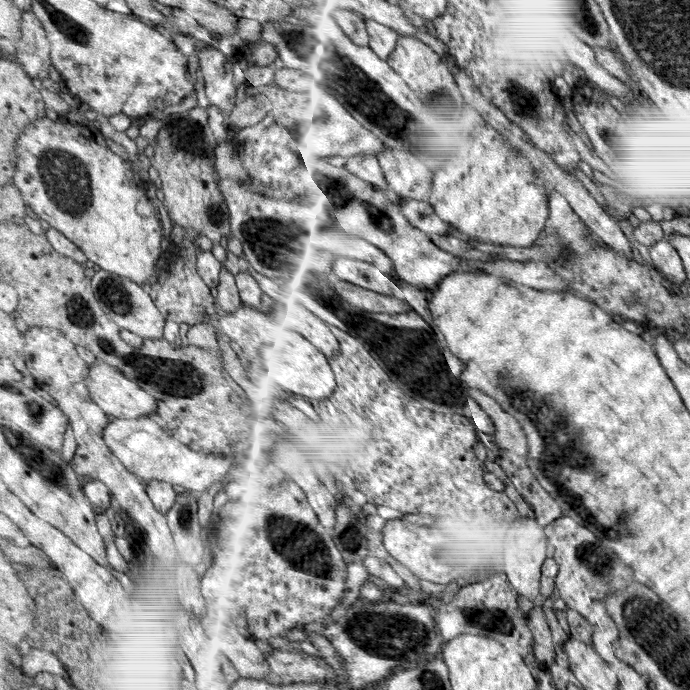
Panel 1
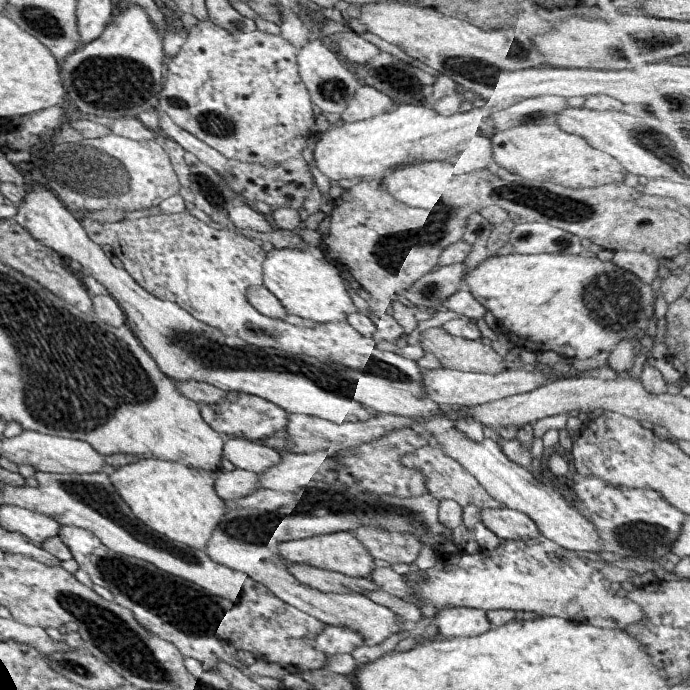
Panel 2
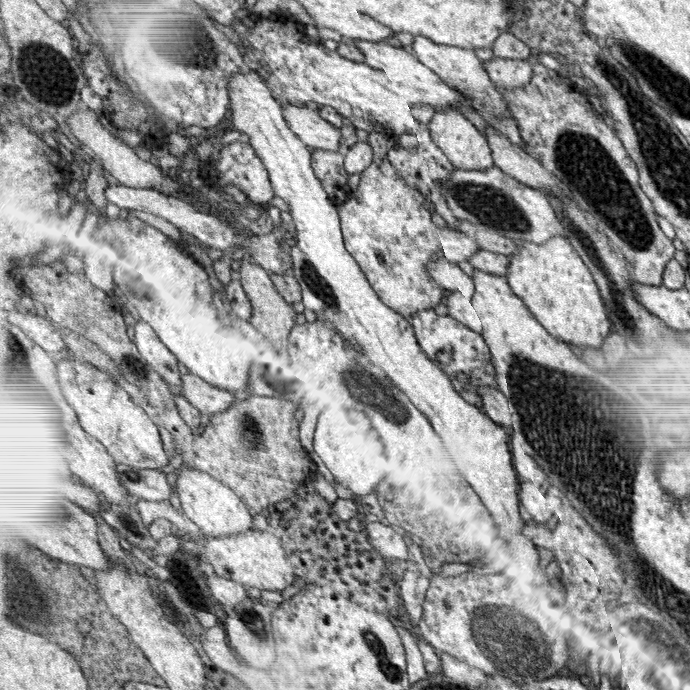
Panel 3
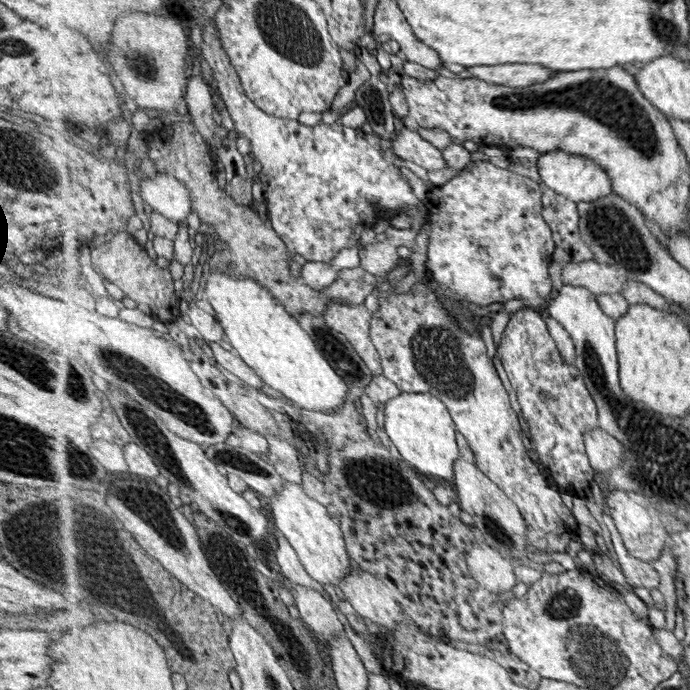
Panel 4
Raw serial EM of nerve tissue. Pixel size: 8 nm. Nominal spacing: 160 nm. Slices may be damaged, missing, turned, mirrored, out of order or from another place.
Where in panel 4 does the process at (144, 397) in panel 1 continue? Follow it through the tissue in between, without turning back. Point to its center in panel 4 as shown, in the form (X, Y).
(319, 542)

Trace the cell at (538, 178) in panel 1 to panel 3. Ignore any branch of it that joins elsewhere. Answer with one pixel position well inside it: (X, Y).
(552, 278)

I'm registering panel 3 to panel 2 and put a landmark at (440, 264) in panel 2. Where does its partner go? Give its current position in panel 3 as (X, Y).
(241, 391)

